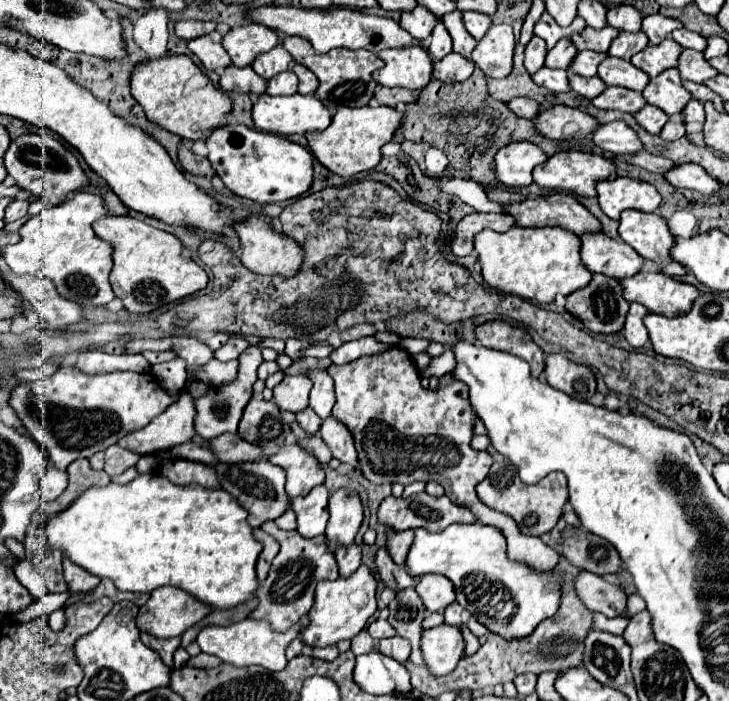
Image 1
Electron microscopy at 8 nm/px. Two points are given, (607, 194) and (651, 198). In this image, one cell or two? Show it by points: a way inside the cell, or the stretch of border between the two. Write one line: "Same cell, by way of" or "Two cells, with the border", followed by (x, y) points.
Same cell, by way of (607, 195), (620, 205), (632, 194)

